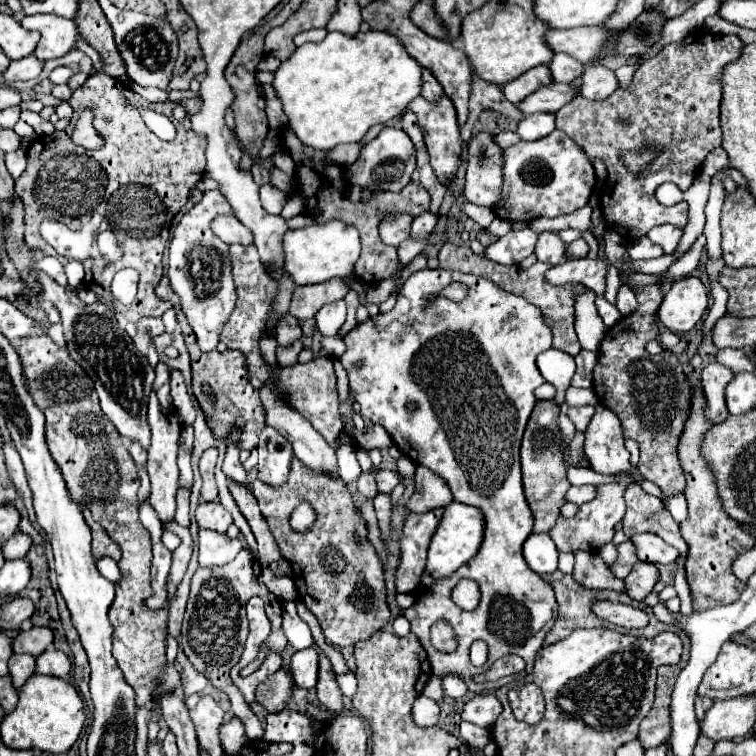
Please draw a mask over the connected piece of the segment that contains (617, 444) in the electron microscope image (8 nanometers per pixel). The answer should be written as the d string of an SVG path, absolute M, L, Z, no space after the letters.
M598 404L586 428L586 458L590 468L600 474L620 474L632 470L630 452L624 448L624 436L620 420L606 406Z

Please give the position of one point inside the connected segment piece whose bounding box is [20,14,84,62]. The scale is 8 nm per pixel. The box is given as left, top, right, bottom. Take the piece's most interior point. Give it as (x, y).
(59, 36)

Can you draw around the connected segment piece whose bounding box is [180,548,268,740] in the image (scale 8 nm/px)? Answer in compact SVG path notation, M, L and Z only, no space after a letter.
M242 548L238 556L224 566L218 568L198 568L192 576L192 588L190 598L182 622L182 636L180 644L192 666L202 672L218 690L226 692L232 702L232 712L244 722L246 736L250 740L260 740L264 730L262 722L254 716L250 706L244 702L242 692L232 684L228 672L234 664L238 664L242 656L242 648L248 636L248 620L246 620L246 602L252 596L266 596L268 588L260 580L262 566L258 564L258 558L248 550Z

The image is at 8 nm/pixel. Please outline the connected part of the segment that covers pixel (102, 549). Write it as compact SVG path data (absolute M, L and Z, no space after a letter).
M80 506L80 508L82 508L86 524L92 530L92 554L94 554L94 560L98 562L104 556L108 556L112 560L120 560L120 548L114 544L114 540L110 540L110 536L106 536L106 530L92 518L92 512L88 508L84 508L84 506Z

